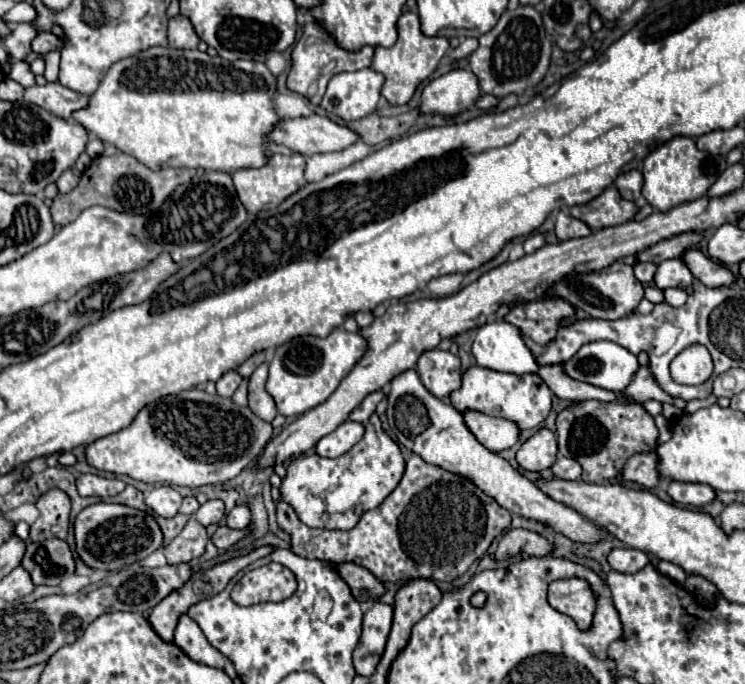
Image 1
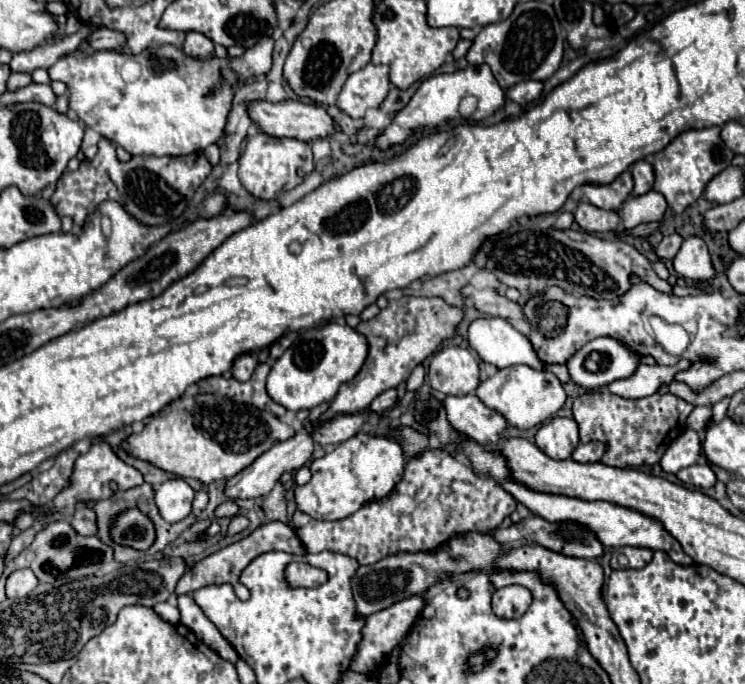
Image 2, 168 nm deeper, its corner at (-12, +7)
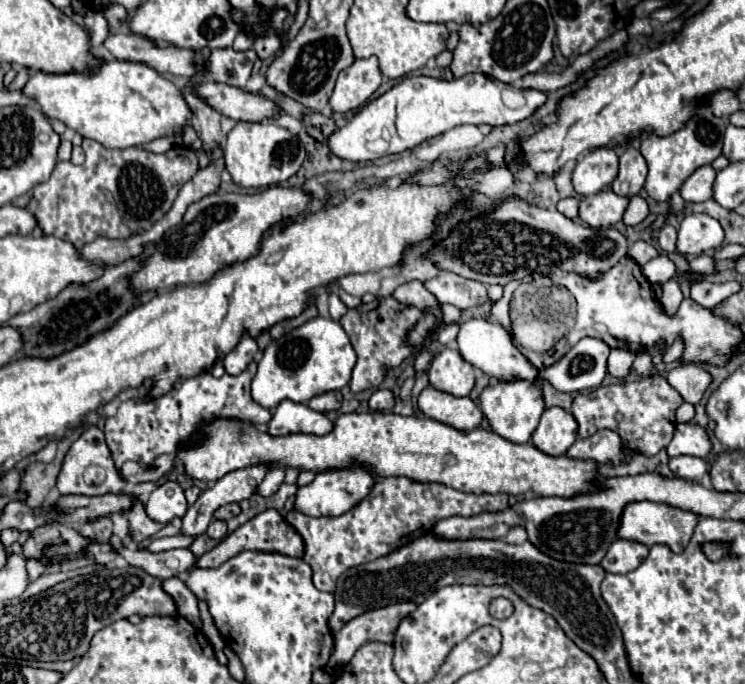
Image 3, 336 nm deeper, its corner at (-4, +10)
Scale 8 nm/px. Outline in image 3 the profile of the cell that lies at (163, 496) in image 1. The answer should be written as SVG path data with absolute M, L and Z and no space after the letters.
M166 482L150 494L144 508L152 520L156 520L160 524L168 524L174 518L182 518L188 510L188 504L186 504L184 490L180 488L180 484Z

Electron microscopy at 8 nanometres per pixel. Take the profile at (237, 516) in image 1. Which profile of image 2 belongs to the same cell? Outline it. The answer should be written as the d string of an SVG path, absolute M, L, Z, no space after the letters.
M236 515L236 517L232 517L232 521L230 521L230 527L228 527L228 535L236 535L236 533L240 533L240 531L244 531L246 527L250 525L250 521L248 521L248 517L244 517L244 515Z

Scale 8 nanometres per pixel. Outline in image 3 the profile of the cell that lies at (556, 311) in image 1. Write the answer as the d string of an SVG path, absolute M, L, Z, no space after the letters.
M440 272L436 278L424 282L426 290L436 296L442 304L454 304L462 310L474 308L486 302L486 286L476 280L460 278L452 272Z

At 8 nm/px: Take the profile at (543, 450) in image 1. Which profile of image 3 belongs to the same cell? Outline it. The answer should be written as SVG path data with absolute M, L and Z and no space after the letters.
M548 408L532 436L532 444L550 456L564 456L578 438L576 418L562 408Z

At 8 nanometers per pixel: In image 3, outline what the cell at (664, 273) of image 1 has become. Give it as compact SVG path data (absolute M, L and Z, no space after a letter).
M686 214L678 228L678 252L680 254L704 254L722 246L724 230L720 222L708 214Z

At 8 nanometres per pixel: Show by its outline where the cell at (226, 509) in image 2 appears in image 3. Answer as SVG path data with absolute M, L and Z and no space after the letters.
M226 504L226 506L220 506L216 512L214 512L214 518L216 520L230 520L234 516L240 514L240 506L238 504Z

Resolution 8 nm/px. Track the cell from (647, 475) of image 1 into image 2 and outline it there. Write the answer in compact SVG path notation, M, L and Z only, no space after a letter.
M686 429L662 455L660 467L666 473L678 473L682 467L694 465L700 457L700 437L696 431Z

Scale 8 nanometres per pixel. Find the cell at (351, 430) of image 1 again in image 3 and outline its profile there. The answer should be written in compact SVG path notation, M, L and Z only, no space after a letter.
M280 402L276 406L272 420L268 422L268 434L272 436L284 436L284 434L328 434L332 430L332 422L320 414L310 410L306 404L296 404L296 402Z

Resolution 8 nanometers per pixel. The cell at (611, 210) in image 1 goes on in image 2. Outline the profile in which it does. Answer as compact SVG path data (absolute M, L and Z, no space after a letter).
M624 171L616 181L610 185L582 185L582 195L588 203L600 207L600 209L610 209L610 211L620 211L620 205L632 195L634 183L630 171Z

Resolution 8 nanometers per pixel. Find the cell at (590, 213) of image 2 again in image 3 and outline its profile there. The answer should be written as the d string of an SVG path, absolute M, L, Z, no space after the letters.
M612 190L584 196L580 200L580 218L592 228L610 228L618 224L628 208L630 198L618 196Z

